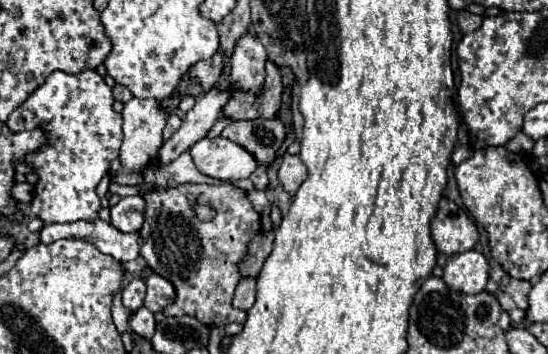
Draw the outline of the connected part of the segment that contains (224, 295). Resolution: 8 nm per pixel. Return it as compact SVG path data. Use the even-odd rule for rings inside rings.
M185 184L185 186L169 186L169 188L151 188L141 194L145 200L145 222L139 230L139 254L151 266L151 270L175 286L175 302L169 304L163 314L165 316L193 316L207 326L225 326L229 322L245 322L247 314L243 310L235 310L231 306L233 292L241 280L237 272L237 262L247 254L247 242L261 230L259 214L245 196L245 190L233 184ZM195 206L211 206L215 210L215 218L203 222L195 216Z

